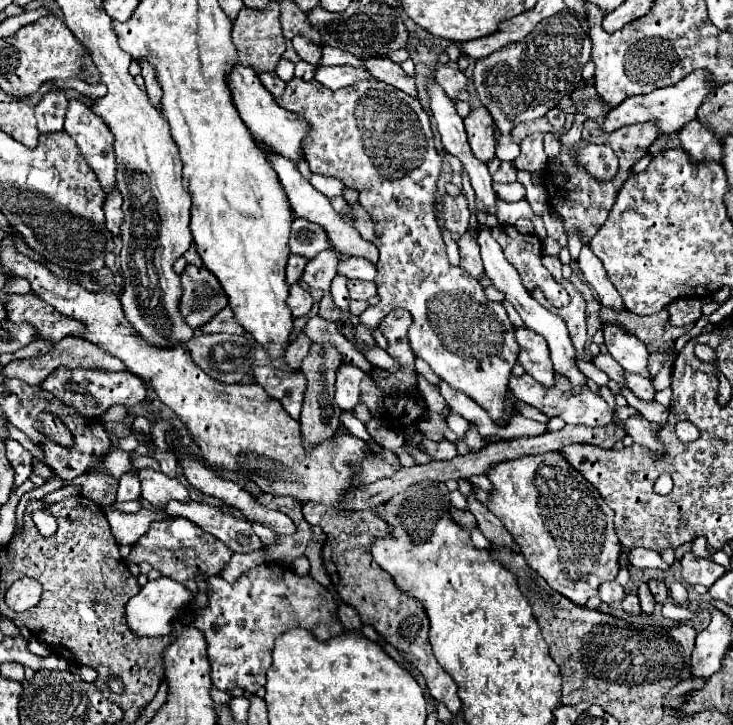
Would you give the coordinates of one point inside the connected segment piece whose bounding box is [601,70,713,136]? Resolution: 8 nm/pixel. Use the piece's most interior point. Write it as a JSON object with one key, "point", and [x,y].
{"point":[671,108]}

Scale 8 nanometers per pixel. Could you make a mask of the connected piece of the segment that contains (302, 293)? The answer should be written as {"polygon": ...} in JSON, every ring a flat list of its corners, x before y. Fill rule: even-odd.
{"polygon":[[295,284,295,286,291,286,287,304,289,304,293,316,301,318,301,316,309,314,309,310,313,306,313,298,311,298,311,294,307,294,307,290,303,290,299,284]]}

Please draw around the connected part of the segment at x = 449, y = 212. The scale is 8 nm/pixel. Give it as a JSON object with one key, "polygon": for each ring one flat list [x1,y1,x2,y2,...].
{"polygon":[[459,194,457,198,451,196,443,196,443,216,445,216,445,226,451,234,465,234,467,226,469,226,469,208,467,208,467,198,463,194]]}

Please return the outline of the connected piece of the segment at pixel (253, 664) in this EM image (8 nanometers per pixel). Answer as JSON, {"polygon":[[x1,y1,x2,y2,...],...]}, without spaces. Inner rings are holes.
{"polygon":[[261,564,257,568,247,570,235,584,225,582,221,576,213,576,207,580,207,606,199,608,193,620,193,626,203,632,207,640,207,654,211,662,211,680,219,690,229,690,241,686,245,692,255,694,261,686,265,686,265,672,271,666,271,650,277,636,289,632,291,628,305,628,317,640,329,640,343,632,343,624,337,616,337,604,327,588,315,582,311,576,297,576,291,568,281,564]]}

